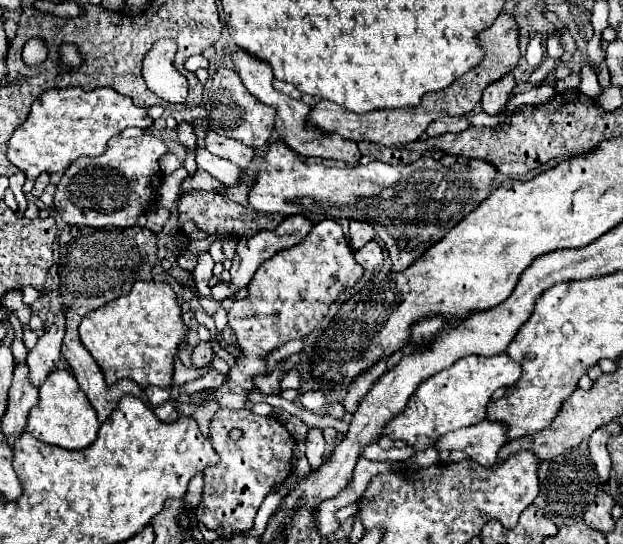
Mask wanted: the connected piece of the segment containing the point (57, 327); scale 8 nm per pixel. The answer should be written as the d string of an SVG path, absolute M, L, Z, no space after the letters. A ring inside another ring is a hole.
M58 314L56 322L46 328L46 332L40 336L38 344L28 352L26 366L30 370L28 380L40 388L44 384L44 378L56 368L60 360L60 348L64 338L64 316Z

